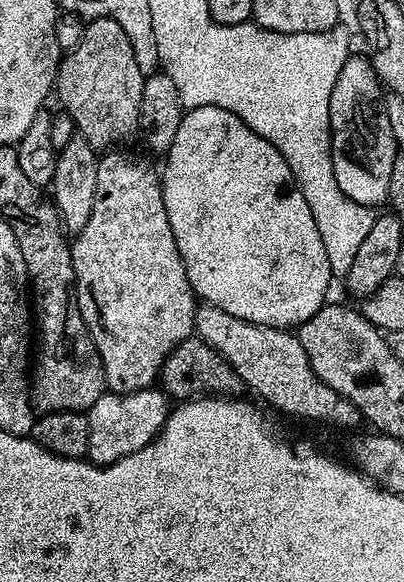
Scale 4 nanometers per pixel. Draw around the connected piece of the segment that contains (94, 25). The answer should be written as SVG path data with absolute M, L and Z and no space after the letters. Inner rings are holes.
M90 18L87 21L86 35L74 46L70 55L63 57L58 64L56 79L56 98L62 101L61 109L72 116L75 131L88 140L88 144L96 152L106 152L118 148L121 142L137 135L140 130L140 96L144 92L147 75L140 72L140 64L136 64L136 52L132 48L132 40L111 18Z

